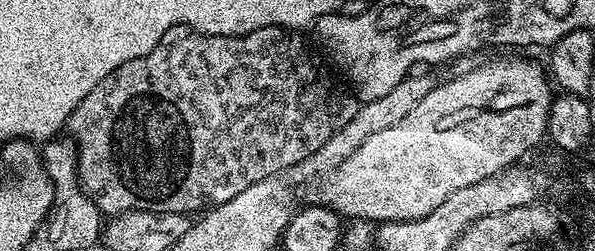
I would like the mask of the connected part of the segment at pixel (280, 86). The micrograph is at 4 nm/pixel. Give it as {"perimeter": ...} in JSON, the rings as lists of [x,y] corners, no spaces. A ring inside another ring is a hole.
{"perimeter":[[[183,26],[167,29],[167,33],[163,33],[159,45],[155,45],[151,53],[135,57],[135,61],[127,61],[116,67],[69,114],[67,127],[73,130],[71,138],[77,145],[77,182],[80,183],[82,191],[90,197],[96,197],[97,206],[109,217],[128,211],[174,211],[185,215],[189,211],[200,212],[202,208],[223,205],[231,201],[231,197],[239,197],[243,189],[251,189],[251,185],[272,175],[288,172],[288,167],[289,170],[296,168],[298,163],[327,145],[327,141],[331,141],[331,137],[335,137],[335,133],[339,133],[339,129],[343,129],[343,125],[347,125],[347,121],[355,117],[359,106],[357,96],[346,90],[340,82],[337,84],[313,60],[313,55],[301,35],[304,34],[287,27],[264,27],[258,31],[248,31],[246,35],[208,35],[196,31],[194,27]]]}

